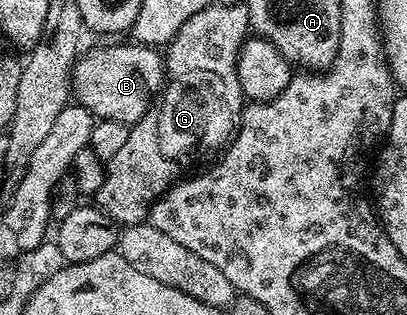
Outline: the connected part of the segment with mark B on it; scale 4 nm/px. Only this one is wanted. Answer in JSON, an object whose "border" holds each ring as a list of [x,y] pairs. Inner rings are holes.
{"border":[[[127,41],[118,43],[115,47],[94,47],[90,52],[79,54],[74,60],[70,72],[70,85],[77,106],[88,109],[94,114],[95,120],[107,119],[121,123],[134,124],[151,110],[156,96],[161,92],[162,84],[166,81],[166,65],[163,56],[155,48],[140,43]]]}

